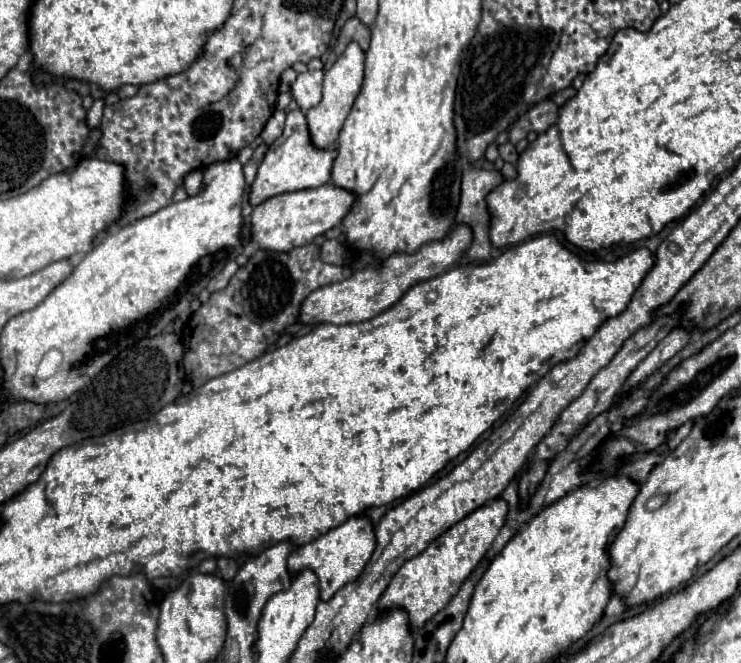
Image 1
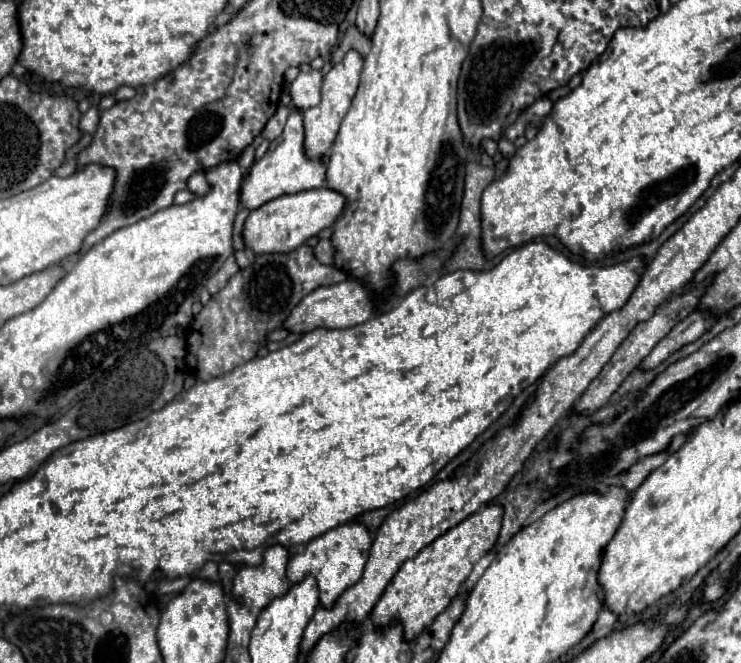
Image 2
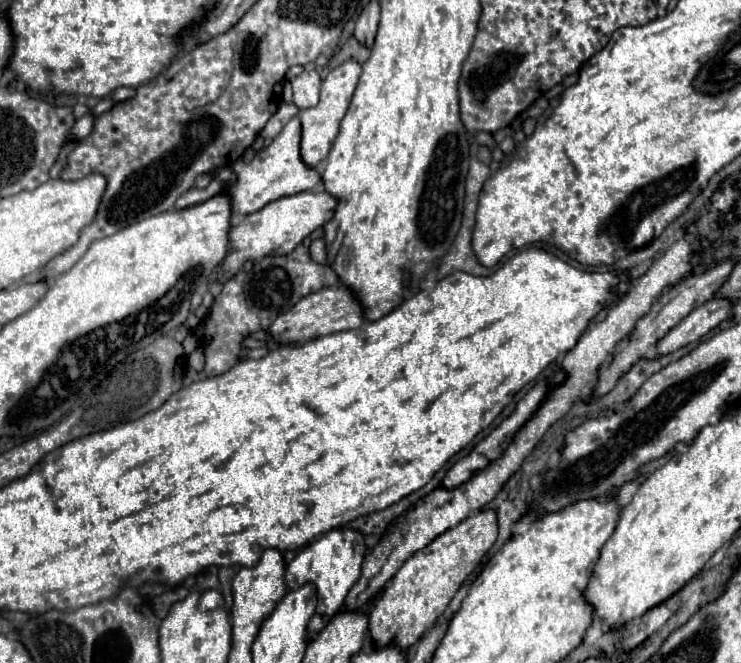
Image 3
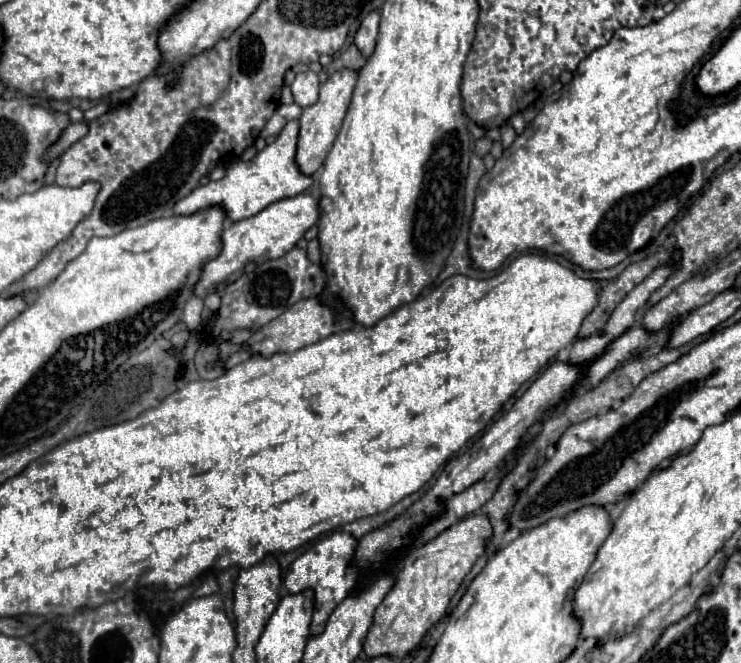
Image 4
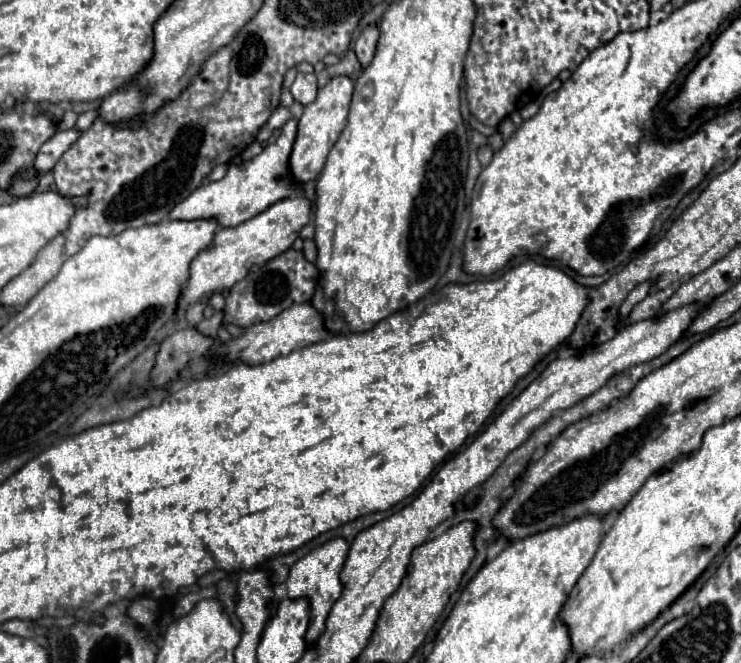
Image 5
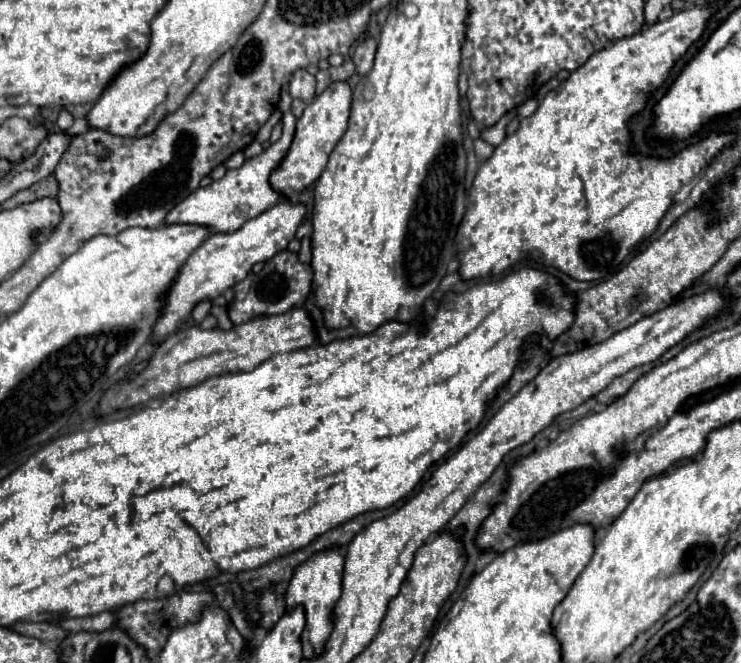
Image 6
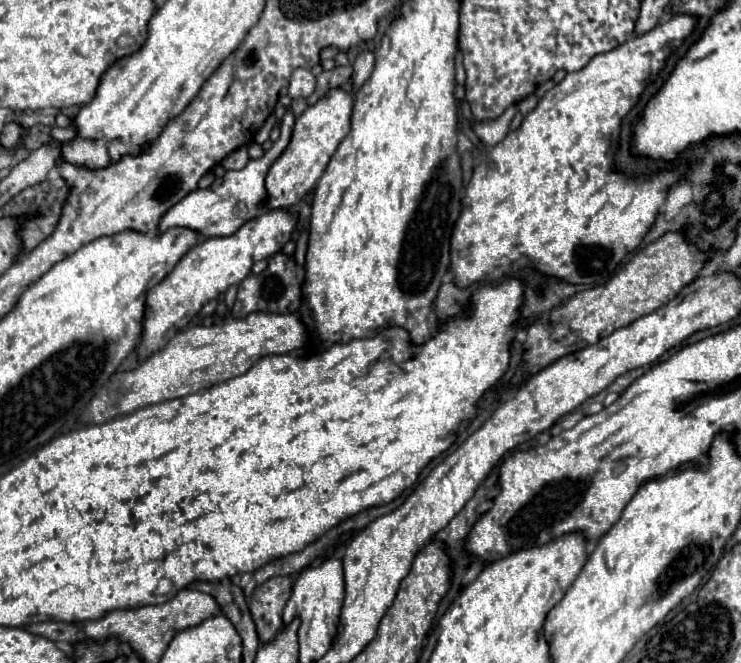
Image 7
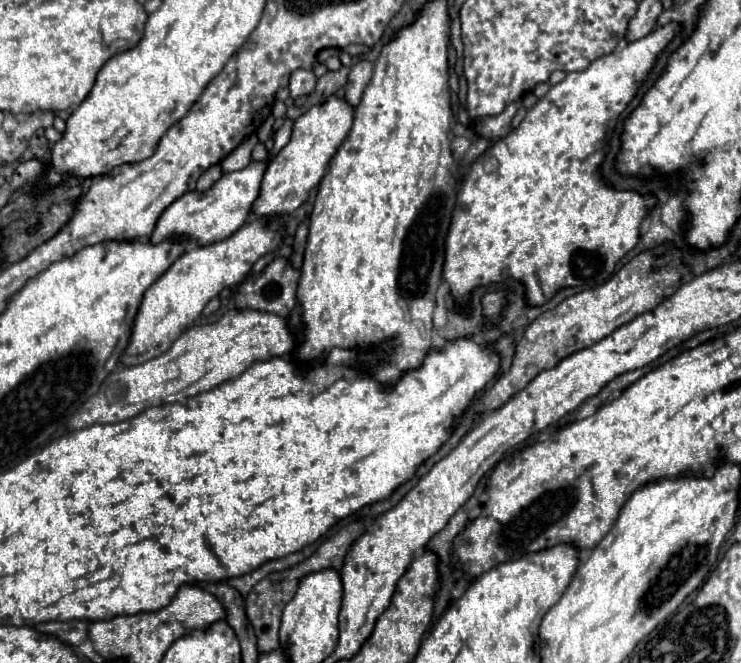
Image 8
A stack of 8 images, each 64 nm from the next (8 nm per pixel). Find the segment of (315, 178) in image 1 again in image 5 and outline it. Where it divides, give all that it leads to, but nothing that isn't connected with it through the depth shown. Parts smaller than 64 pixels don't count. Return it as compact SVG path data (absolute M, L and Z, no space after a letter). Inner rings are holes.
M294 118L288 120L274 144L268 144L256 158L248 160L246 164L230 164L228 172L222 180L196 188L196 192L192 192L186 200L178 202L172 208L170 218L172 220L216 218L220 222L220 226L238 226L238 224L250 220L252 216L260 214L274 202L298 194L302 190L302 184L298 180L294 180L290 166L288 166L292 146L296 140L296 128L298 128L298 122Z

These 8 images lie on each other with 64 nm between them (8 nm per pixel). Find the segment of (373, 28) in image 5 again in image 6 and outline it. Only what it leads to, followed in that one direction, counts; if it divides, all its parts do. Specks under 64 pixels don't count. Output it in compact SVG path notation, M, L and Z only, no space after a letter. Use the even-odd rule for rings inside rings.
M366 38L362 40L356 50L354 50L354 64L356 64L356 70L364 76L370 72L372 64L374 64L374 54L376 54L376 40L374 38Z

